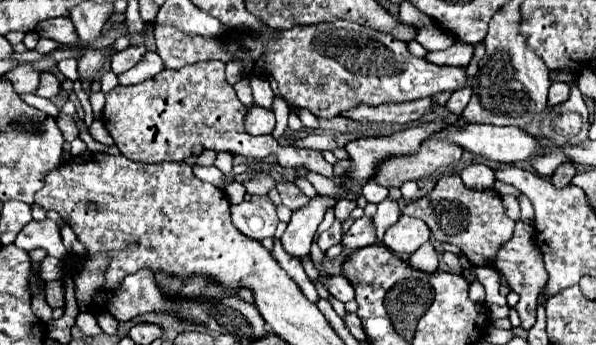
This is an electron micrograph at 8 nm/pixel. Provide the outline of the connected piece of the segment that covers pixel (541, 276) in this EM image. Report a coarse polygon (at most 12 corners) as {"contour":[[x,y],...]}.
{"contour":[[517,221],[497,253],[497,271],[521,295],[521,327],[535,307],[549,277],[533,225]]}

